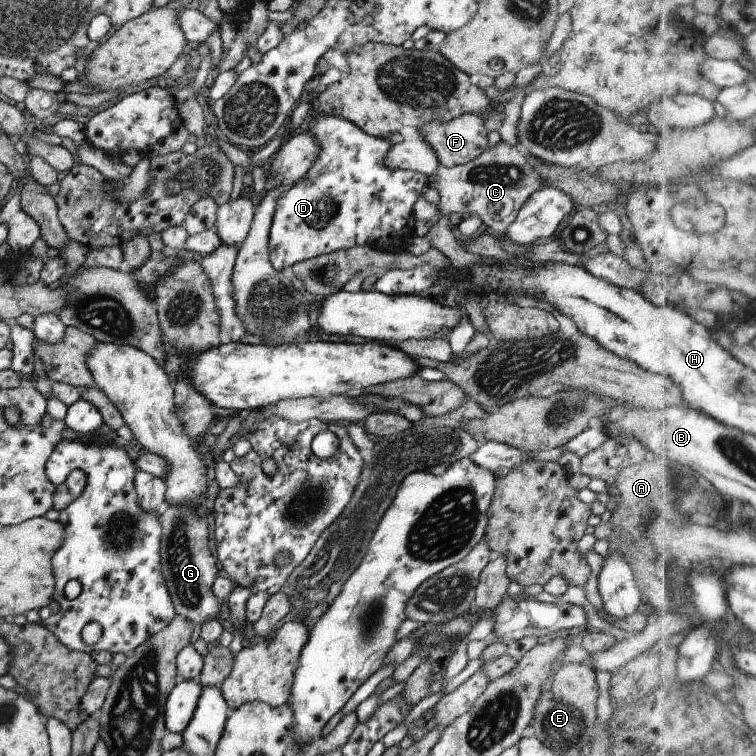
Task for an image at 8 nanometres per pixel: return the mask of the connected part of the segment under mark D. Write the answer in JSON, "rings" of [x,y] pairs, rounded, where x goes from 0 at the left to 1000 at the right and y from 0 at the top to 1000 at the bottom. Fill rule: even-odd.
{"rings":[[[415,143],[406,161],[415,160],[418,164],[411,171],[406,168],[406,172],[422,185],[425,202],[410,225],[366,265],[356,307],[356,343],[360,352],[365,357],[385,354],[389,348],[471,324],[489,324],[508,332],[534,325],[537,331],[548,315],[545,304],[550,290],[545,275],[563,253],[570,235],[542,224],[519,225],[508,220],[507,209],[519,193],[515,185],[481,175],[460,157],[426,152]]]}

